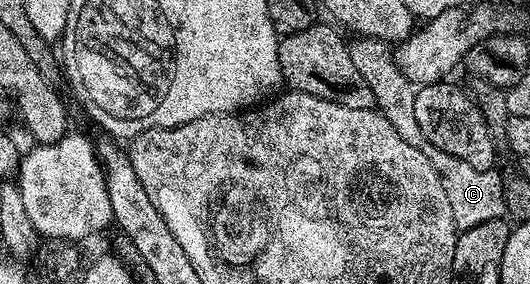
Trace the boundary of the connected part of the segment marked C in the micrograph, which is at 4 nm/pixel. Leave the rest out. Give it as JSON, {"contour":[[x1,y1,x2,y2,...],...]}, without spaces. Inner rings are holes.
{"contour":[[358,36,353,40,354,42,348,43,351,60,355,68,359,68,363,80,371,84,371,92,377,101,376,109,388,120,391,128,395,128,395,132,399,132,399,136,407,140,407,144,419,148,419,152,423,152,423,156,431,160,435,172,441,177,443,192,447,192,447,200,451,200,451,212,455,216,458,231,475,228,475,224,484,224,487,220,502,217,506,213,502,175,497,175,496,169,471,168,471,164,463,164,463,160,443,152,443,148,435,148,435,144,431,144,431,140,427,140,427,136,419,132,419,124,415,124,417,87,411,80,407,80,407,76,401,71,390,43]]}

